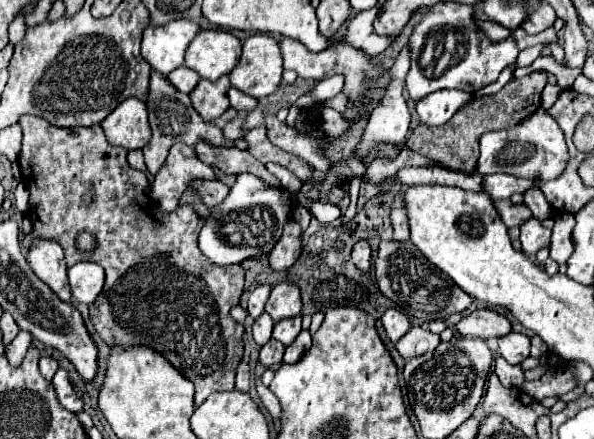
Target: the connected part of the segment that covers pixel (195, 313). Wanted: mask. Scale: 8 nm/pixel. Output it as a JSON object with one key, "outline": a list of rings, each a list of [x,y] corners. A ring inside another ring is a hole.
{"outline":[[[22,115],[20,125],[24,139],[18,165],[22,183],[30,191],[28,215],[34,225],[34,231],[22,241],[24,249],[28,251],[36,239],[52,239],[62,245],[68,267],[78,261],[94,261],[102,265],[106,269],[106,291],[100,293],[100,303],[90,305],[90,321],[96,333],[108,345],[148,345],[160,351],[196,385],[196,407],[216,391],[232,391],[234,373],[242,361],[244,325],[238,325],[230,317],[230,309],[240,303],[244,293],[242,265],[214,265],[198,249],[202,217],[192,205],[180,205],[174,213],[162,213],[158,205],[154,209],[154,203],[146,195],[146,175],[128,165],[128,151],[110,145],[100,125],[62,129],[50,125],[44,117],[34,115]],[[78,233],[90,233],[98,241],[98,249],[94,249],[94,253],[78,253]]]}

